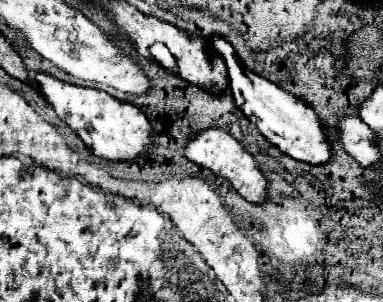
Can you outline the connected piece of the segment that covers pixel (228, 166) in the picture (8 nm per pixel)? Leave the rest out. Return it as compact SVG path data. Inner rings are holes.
M212 128L202 130L202 132L194 134L194 136L184 144L184 150L182 150L182 152L184 152L184 156L186 156L188 160L192 160L194 164L198 164L198 166L202 166L202 168L208 168L208 170L212 170L214 174L226 178L226 180L236 188L236 192L238 192L242 198L246 198L246 200L250 200L250 202L256 202L256 204L264 202L264 198L266 198L266 178L264 178L264 174L260 172L256 160L254 160L254 158L240 146L240 142L234 140L228 132L224 132L224 130L212 130Z

